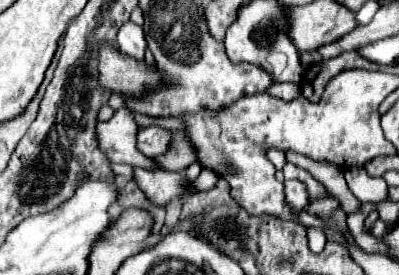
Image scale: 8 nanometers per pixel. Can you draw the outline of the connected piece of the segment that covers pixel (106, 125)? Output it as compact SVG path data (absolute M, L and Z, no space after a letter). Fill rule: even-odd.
M123 107L115 112L110 121L98 122L96 131L100 139L100 149L114 163L124 163L124 165L156 171L160 169L156 159L150 159L136 149L138 128L133 116L129 108Z

